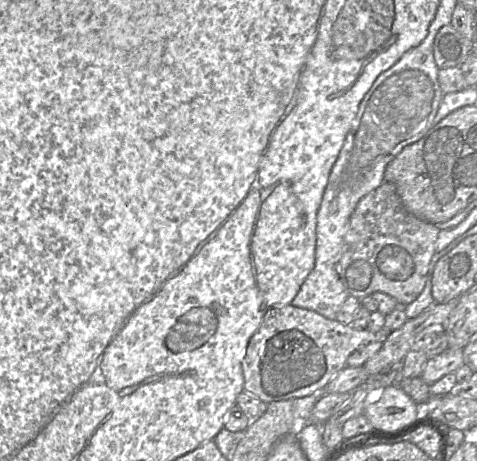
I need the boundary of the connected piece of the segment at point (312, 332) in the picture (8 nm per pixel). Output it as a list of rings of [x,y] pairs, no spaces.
[[[291,303],[270,309],[246,349],[242,362],[244,390],[265,403],[309,396],[317,390],[322,390],[346,366],[352,352],[370,342],[382,341],[387,333],[386,330],[372,332],[368,329],[356,329],[336,319],[328,319],[315,311],[295,307]]]

